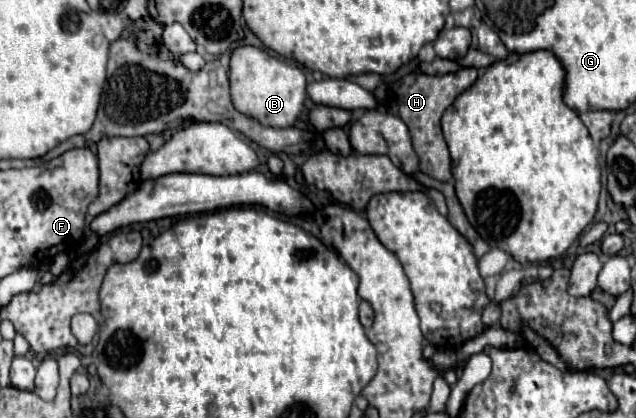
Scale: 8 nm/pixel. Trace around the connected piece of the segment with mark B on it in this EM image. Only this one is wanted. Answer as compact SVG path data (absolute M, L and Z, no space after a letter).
M238 46L230 56L230 96L234 108L264 126L288 128L296 122L306 100L306 76L298 66L272 58L256 46Z

